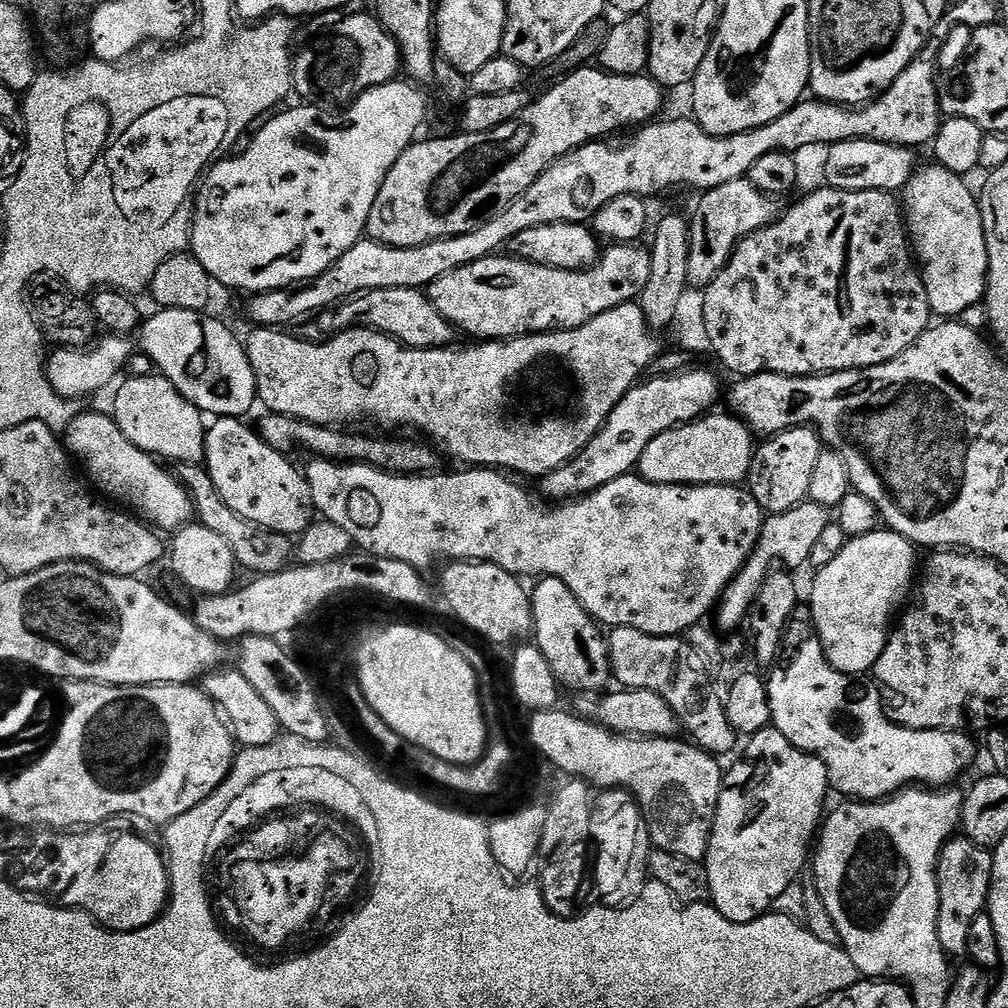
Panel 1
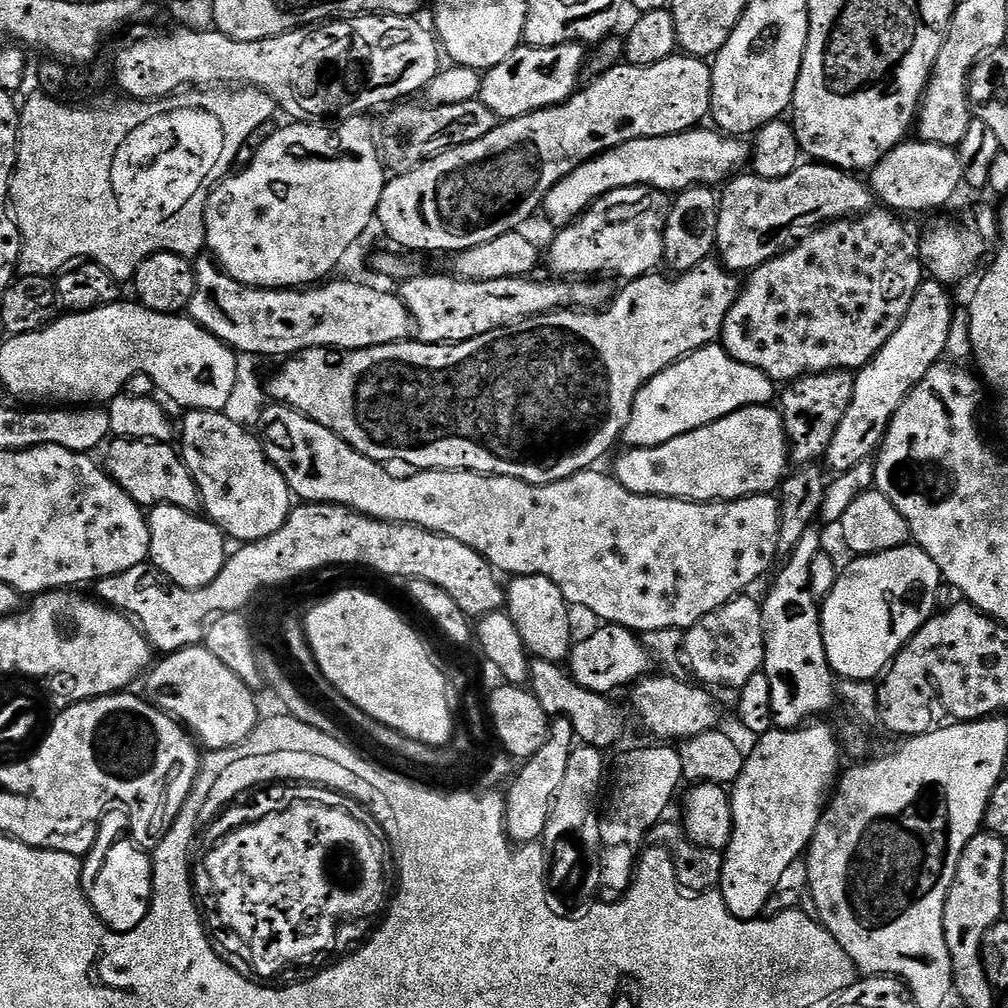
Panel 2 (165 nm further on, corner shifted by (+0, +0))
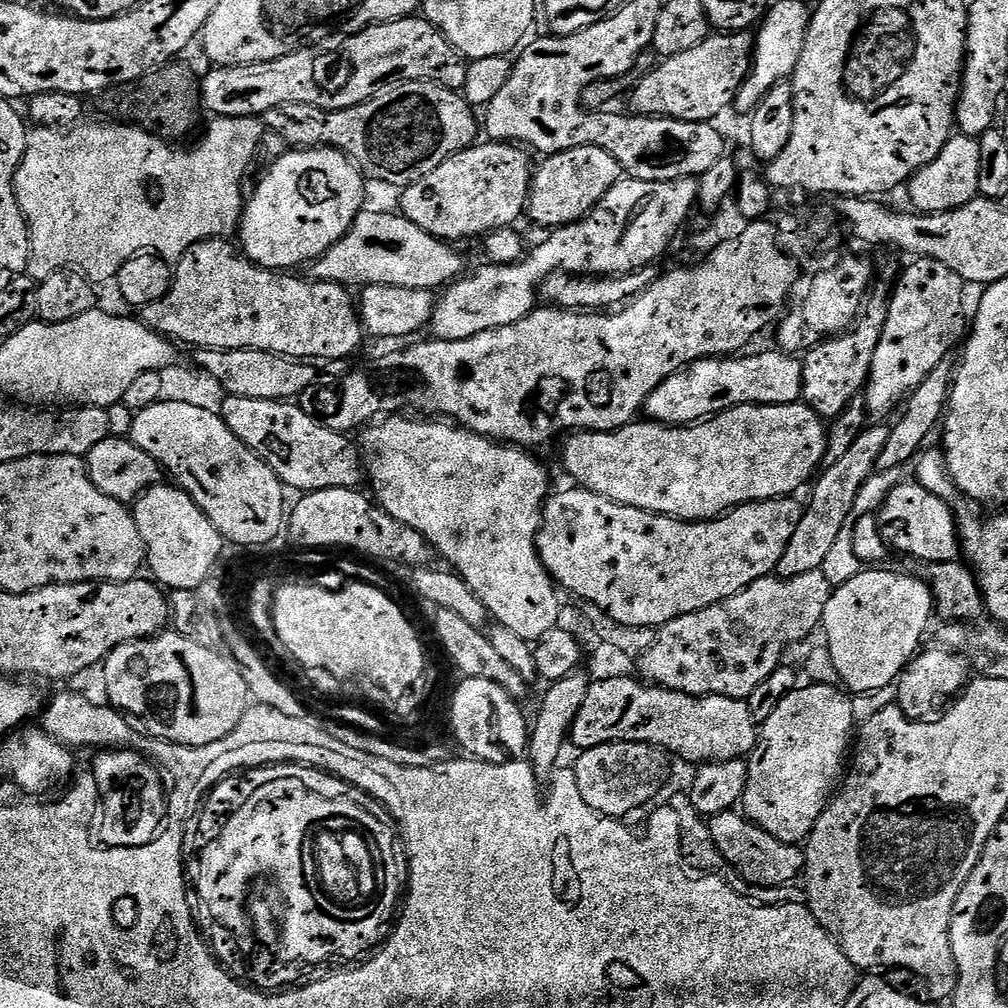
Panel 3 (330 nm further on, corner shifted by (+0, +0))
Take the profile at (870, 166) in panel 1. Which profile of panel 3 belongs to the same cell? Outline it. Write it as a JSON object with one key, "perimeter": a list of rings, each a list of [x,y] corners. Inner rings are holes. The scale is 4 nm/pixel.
{"perimeter":[[[954,134],[946,142],[942,154],[912,175],[906,185],[911,205],[919,212],[949,212],[966,206],[980,196],[982,150],[977,137]]]}

